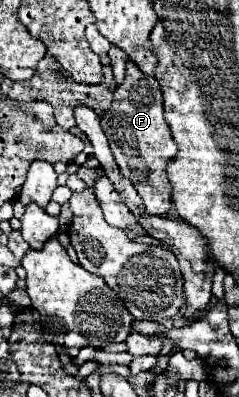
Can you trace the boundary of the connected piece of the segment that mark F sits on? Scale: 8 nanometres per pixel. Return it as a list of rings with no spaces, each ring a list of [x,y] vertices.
[[[129,60],[123,86],[115,90],[115,100],[111,104],[111,110],[101,120],[101,126],[109,138],[109,148],[119,164],[121,174],[135,184],[135,190],[145,202],[145,210],[157,216],[169,214],[173,200],[171,184],[167,178],[167,162],[175,158],[177,144],[163,118],[163,96],[159,82],[141,74],[135,62]]]

